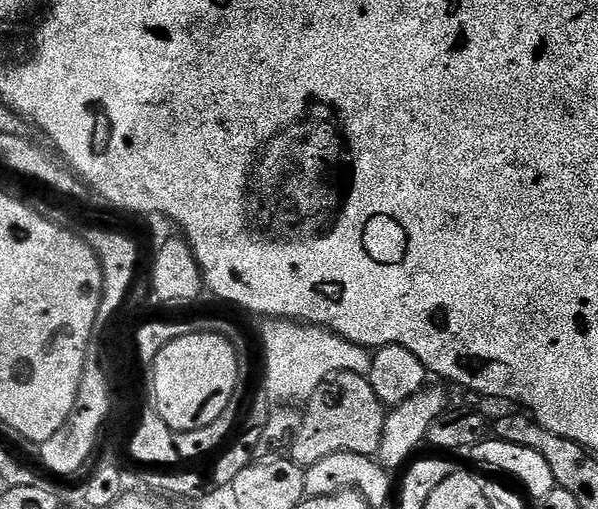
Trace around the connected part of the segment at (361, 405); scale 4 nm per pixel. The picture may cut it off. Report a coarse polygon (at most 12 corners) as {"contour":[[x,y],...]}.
{"contour":[[336,372],[304,405],[291,458],[376,457],[386,405]]}

